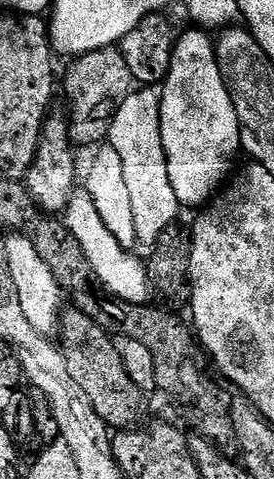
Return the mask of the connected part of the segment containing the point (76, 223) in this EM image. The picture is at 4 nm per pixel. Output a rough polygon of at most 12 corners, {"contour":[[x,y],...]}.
{"contour":[[89,194],[63,220],[114,299],[141,305],[146,263],[107,230]]}

